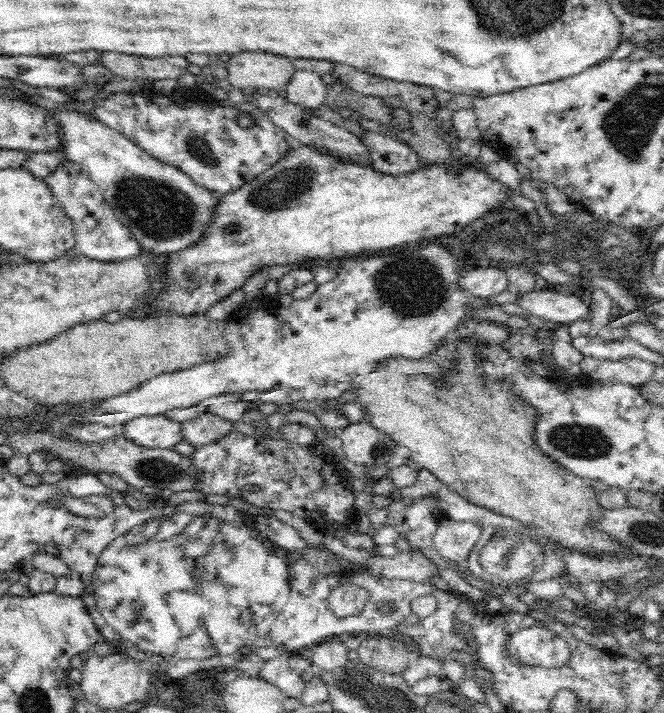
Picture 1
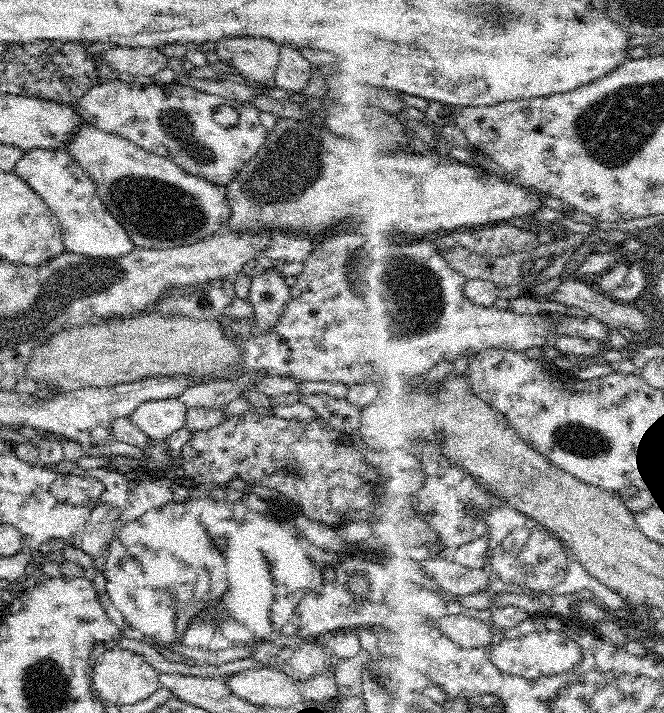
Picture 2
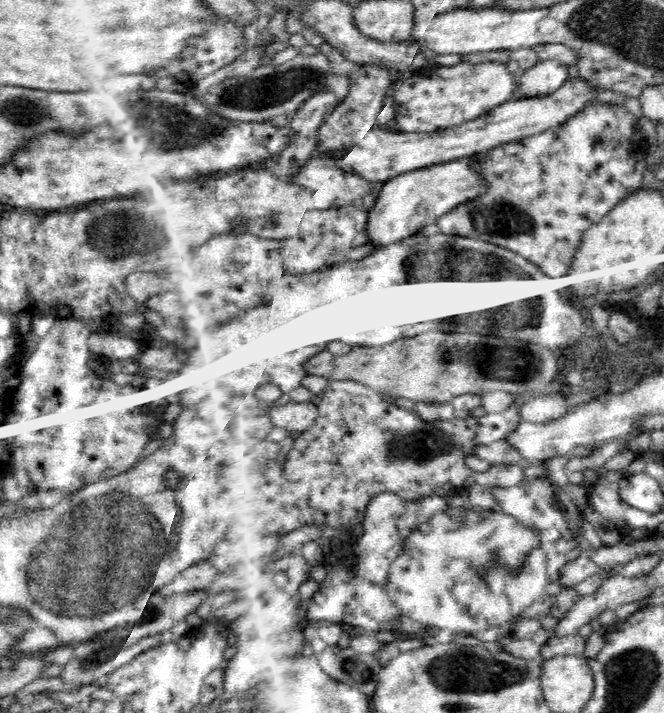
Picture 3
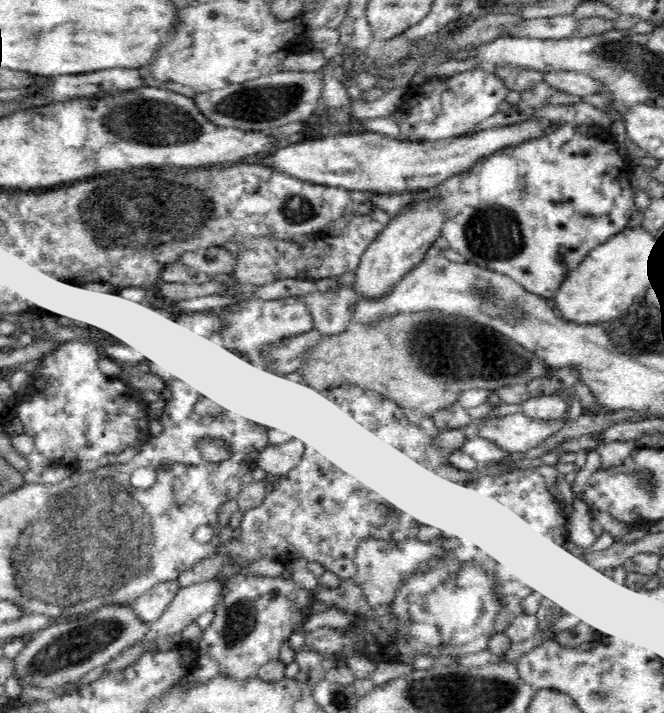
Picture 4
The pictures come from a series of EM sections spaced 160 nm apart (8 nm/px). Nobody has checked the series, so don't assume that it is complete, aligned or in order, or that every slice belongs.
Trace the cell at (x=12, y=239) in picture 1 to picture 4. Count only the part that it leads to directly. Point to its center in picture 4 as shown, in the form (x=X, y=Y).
(x=611, y=276)

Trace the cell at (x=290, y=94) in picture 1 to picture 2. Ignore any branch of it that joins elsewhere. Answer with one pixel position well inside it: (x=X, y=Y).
(x=293, y=73)

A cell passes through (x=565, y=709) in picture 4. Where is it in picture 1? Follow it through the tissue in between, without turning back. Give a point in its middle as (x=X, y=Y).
(x=110, y=682)

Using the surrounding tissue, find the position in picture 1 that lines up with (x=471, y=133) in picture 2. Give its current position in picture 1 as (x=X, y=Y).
(x=486, y=121)

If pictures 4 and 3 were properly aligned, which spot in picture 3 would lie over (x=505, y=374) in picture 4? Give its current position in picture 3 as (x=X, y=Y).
(x=505, y=377)

